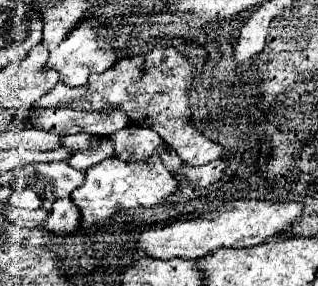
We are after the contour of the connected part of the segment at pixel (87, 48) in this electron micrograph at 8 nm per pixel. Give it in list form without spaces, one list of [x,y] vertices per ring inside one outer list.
[[[113,16],[113,18],[91,18],[91,20],[83,20],[77,28],[73,28],[69,32],[69,36],[49,54],[47,60],[47,68],[55,68],[59,72],[59,80],[65,82],[67,86],[83,86],[87,84],[87,78],[93,72],[103,72],[109,66],[113,66],[113,62],[117,60],[117,48],[105,46],[105,38],[109,40],[109,36],[105,36],[105,28],[101,28],[103,22],[123,22],[125,16]]]

